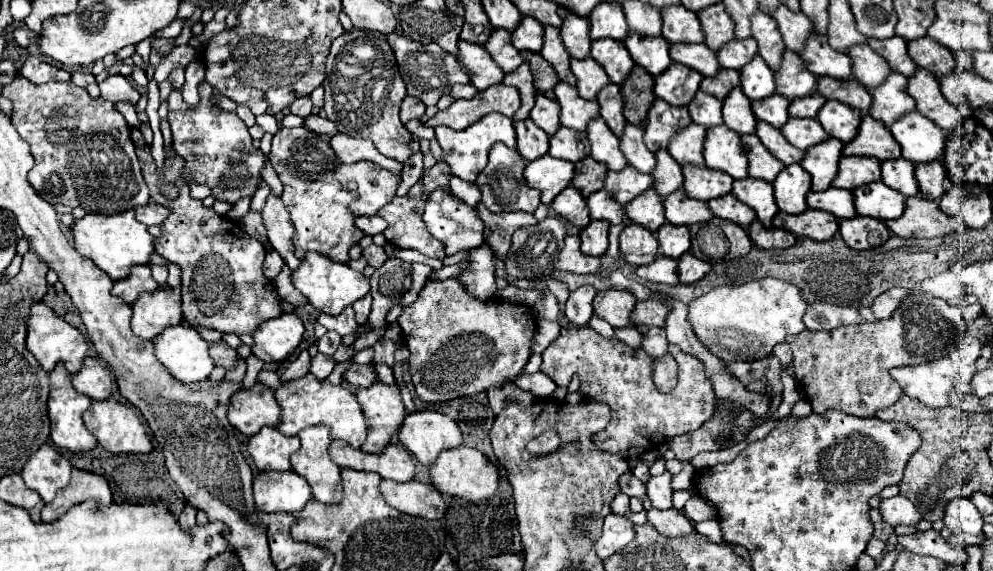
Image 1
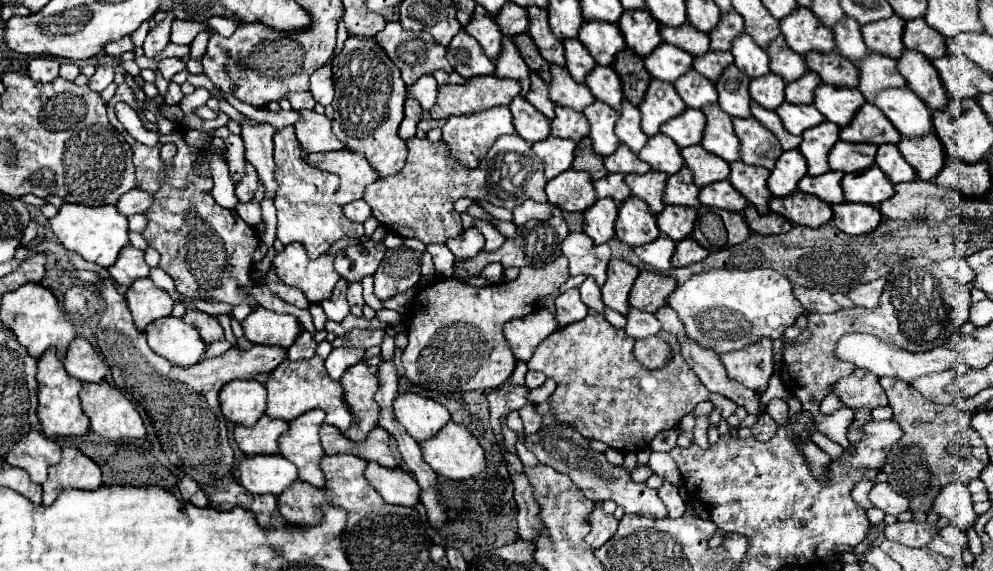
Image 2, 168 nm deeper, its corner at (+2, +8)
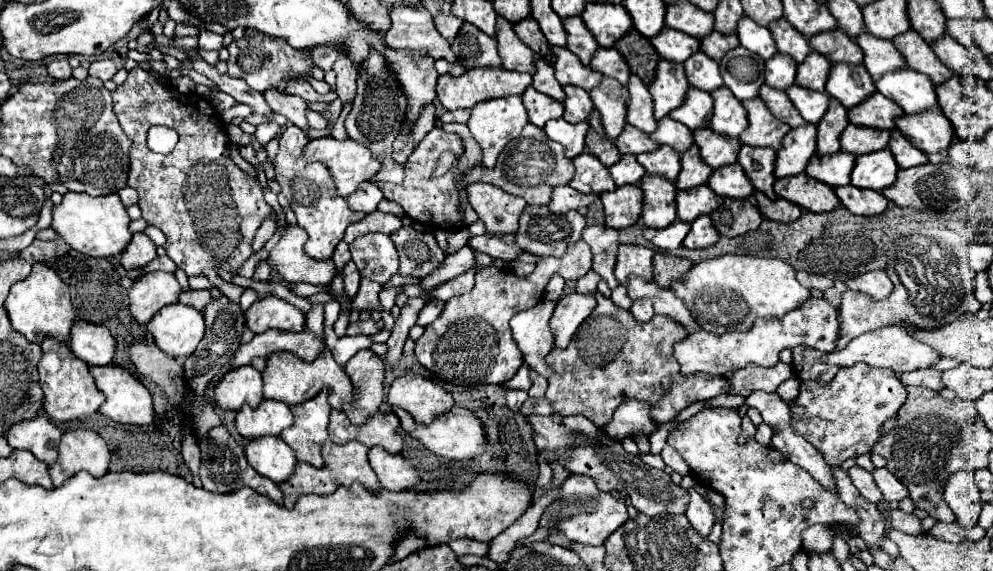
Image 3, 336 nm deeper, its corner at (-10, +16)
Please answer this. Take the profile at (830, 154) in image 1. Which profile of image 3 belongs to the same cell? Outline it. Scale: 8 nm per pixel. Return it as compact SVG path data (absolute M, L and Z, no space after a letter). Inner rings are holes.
M831 98L827 114L817 124L817 156L831 156L841 150L839 136L847 124L847 110L835 98Z

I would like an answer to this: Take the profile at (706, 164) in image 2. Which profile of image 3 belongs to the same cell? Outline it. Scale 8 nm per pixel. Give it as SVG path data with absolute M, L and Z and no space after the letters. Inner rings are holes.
M709 128L693 132L693 138L695 138L695 144L699 146L701 158L713 170L737 162L737 154L741 148L741 142L737 138L727 138L727 136L715 134Z

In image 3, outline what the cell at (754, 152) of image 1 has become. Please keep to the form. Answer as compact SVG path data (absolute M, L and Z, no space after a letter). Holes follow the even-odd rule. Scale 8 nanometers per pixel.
M761 98L745 100L743 106L749 116L749 126L741 136L741 144L773 148L777 152L783 146L783 138L791 128L781 120L777 120Z

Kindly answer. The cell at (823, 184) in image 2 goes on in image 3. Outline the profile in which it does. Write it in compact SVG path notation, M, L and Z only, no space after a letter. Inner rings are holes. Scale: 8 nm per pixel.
M837 152L833 156L815 156L807 168L805 174L831 186L847 186L851 182L851 170L855 166L855 156L847 152Z

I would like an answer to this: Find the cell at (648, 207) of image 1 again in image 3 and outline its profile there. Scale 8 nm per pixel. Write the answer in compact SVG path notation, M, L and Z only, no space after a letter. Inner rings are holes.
M661 146L655 152L639 154L637 162L647 170L647 174L659 174L669 182L675 182L681 170L681 156L669 146Z

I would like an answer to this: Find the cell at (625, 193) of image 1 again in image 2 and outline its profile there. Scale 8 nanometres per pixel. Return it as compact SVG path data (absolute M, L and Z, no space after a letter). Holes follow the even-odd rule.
M619 144L617 150L605 158L605 168L609 172L621 172L621 174L643 174L643 172L649 172L651 166L643 160L637 158L635 152L631 152L631 148L627 144Z

